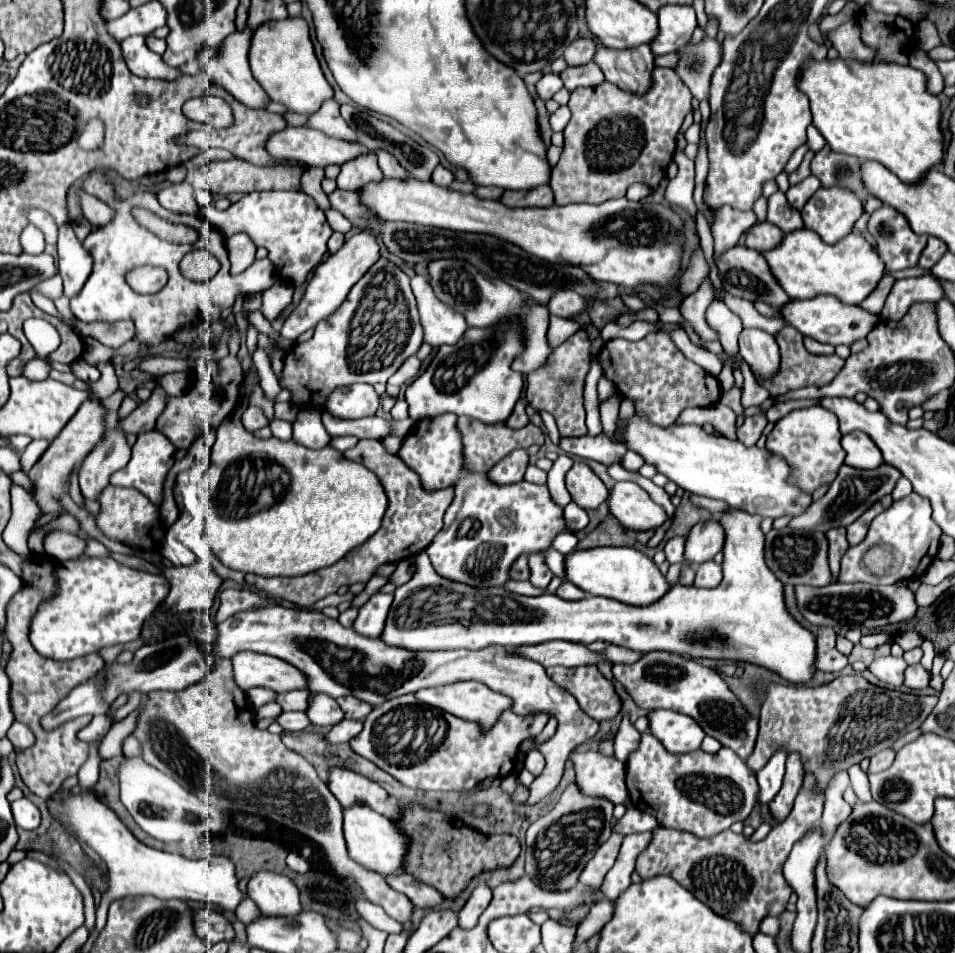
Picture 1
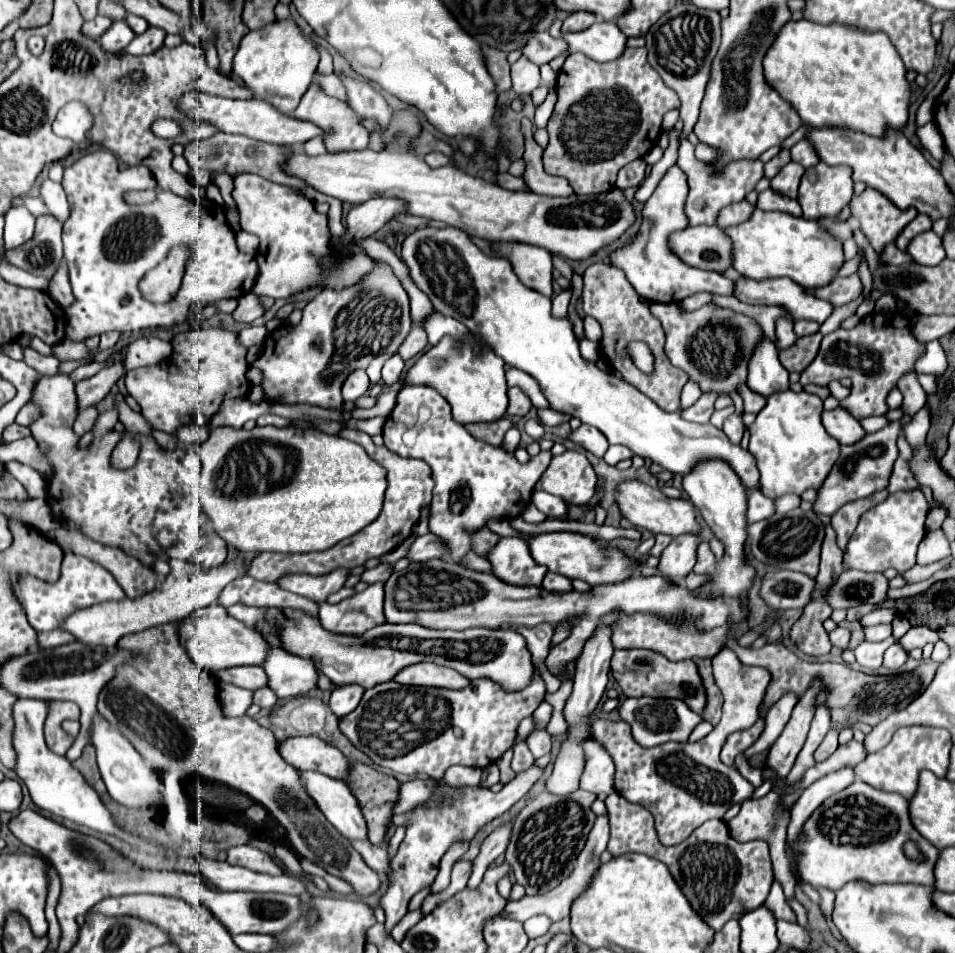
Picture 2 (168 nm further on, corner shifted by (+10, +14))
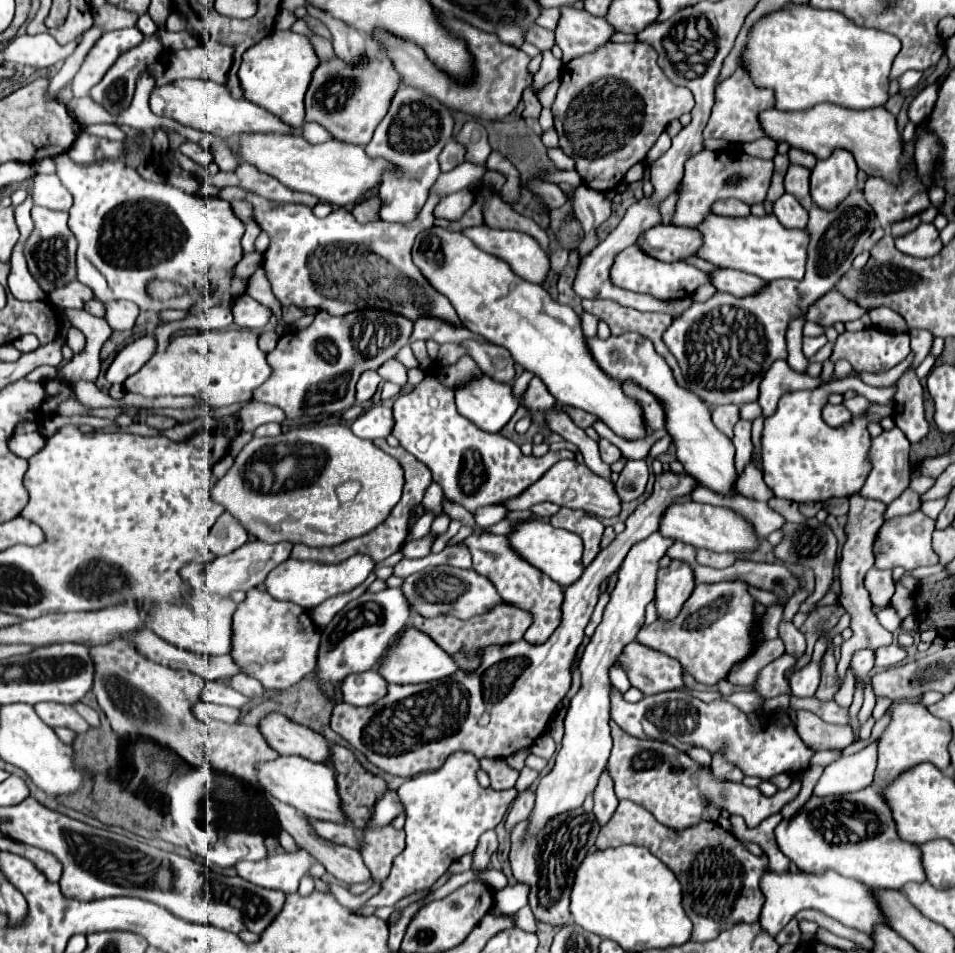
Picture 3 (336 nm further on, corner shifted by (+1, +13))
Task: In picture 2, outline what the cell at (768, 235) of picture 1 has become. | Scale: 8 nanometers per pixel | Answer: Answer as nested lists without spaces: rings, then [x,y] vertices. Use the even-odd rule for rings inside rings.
[[[746,200],[734,202],[734,204],[726,206],[726,208],[722,208],[722,212],[718,214],[718,222],[716,222],[716,224],[718,224],[722,230],[726,230],[726,228],[730,228],[730,226],[740,226],[742,222],[746,222],[746,220],[750,218],[750,214],[754,212],[754,208],[756,208],[756,206],[752,206],[752,204],[746,202]]]

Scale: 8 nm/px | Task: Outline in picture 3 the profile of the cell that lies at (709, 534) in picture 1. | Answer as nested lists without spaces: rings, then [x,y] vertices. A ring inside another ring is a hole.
[[[671,561],[667,569],[659,569],[657,591],[655,591],[657,617],[663,621],[673,621],[693,589],[695,589],[695,579],[691,573],[691,565],[683,565],[681,561]]]

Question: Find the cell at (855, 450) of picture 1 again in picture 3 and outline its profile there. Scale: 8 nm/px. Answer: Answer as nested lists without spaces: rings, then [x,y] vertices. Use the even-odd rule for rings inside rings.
[[[827,403],[823,407],[823,419],[825,419],[827,425],[839,427],[839,425],[845,425],[847,421],[851,421],[851,413],[843,405],[831,405],[831,403]]]

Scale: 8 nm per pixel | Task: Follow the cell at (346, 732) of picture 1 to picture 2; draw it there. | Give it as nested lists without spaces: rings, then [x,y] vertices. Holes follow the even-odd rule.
[[[338,686],[338,688],[330,694],[330,710],[332,710],[338,718],[342,718],[342,716],[350,714],[350,712],[358,706],[362,694],[364,694],[364,690],[358,688],[358,686]]]

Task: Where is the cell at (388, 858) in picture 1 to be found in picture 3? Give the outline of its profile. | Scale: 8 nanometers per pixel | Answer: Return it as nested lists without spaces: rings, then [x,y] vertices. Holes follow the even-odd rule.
[[[279,755],[273,761],[265,761],[257,765],[257,781],[271,797],[299,809],[301,813],[309,817],[335,821],[335,823],[347,823],[339,807],[339,795],[335,789],[335,771],[329,765],[313,763],[297,755]]]

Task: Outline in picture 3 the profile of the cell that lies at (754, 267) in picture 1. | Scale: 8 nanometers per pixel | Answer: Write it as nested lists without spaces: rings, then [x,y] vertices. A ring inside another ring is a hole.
[[[655,225],[639,235],[635,245],[641,247],[643,253],[651,255],[657,261],[673,263],[683,257],[691,257],[699,247],[699,233],[689,227],[675,225]]]

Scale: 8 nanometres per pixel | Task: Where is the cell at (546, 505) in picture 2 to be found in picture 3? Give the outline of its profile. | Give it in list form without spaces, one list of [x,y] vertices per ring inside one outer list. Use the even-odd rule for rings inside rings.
[[[541,503],[541,505],[533,505],[531,507],[531,513],[535,515],[535,517],[551,517],[551,515],[555,515],[559,511],[559,505],[555,505],[555,503]]]

